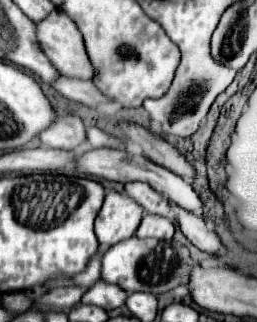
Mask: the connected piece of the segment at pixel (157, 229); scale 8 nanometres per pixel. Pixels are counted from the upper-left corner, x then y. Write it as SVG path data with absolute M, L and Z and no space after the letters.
M145 214L135 236L137 238L157 238L157 240L171 240L175 232L175 226L171 220L163 218L163 216L149 216Z

